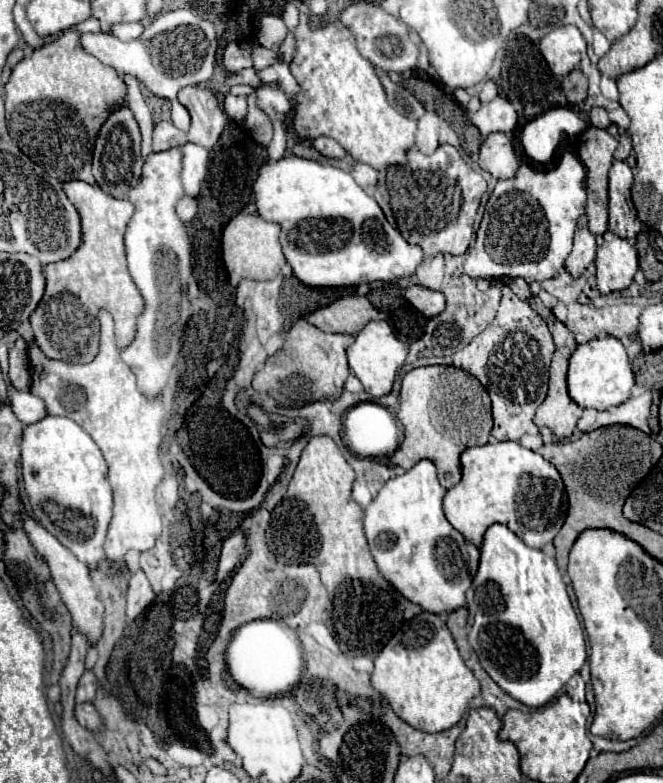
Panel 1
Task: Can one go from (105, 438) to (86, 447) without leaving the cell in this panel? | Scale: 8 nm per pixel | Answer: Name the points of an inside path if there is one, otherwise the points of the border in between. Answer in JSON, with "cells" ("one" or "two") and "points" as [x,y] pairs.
{"cells":"two","points":[[49,415],[71,418],[92,437],[92,440],[96,442],[98,448],[102,451],[104,460],[108,465],[107,477],[111,484],[113,495]]}

